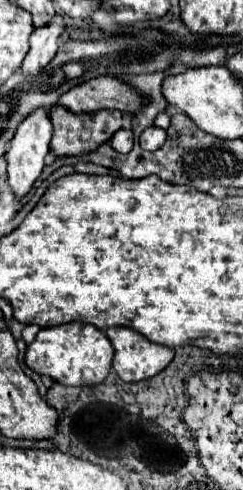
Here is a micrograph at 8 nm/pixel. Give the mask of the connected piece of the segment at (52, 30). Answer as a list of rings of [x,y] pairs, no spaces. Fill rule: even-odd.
[[[53,16],[53,20],[45,28],[35,28],[31,32],[31,48],[23,60],[23,72],[25,74],[39,74],[55,56],[59,48],[61,36],[67,32],[65,28],[65,18],[63,16]]]

